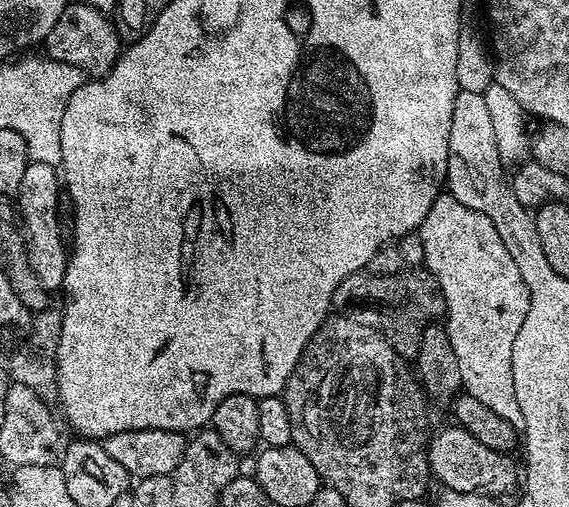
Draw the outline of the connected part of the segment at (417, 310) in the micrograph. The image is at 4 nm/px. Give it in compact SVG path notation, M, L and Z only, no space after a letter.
M362 270L343 278L339 286L335 286L332 307L341 314L357 314L360 308L366 308L371 315L377 316L375 321L384 340L389 343L402 360L409 362L417 355L417 343L428 324L434 323L445 311L445 299L441 296L441 290L437 287L436 280L425 270L410 270L396 272L386 276L376 276L373 272Z

